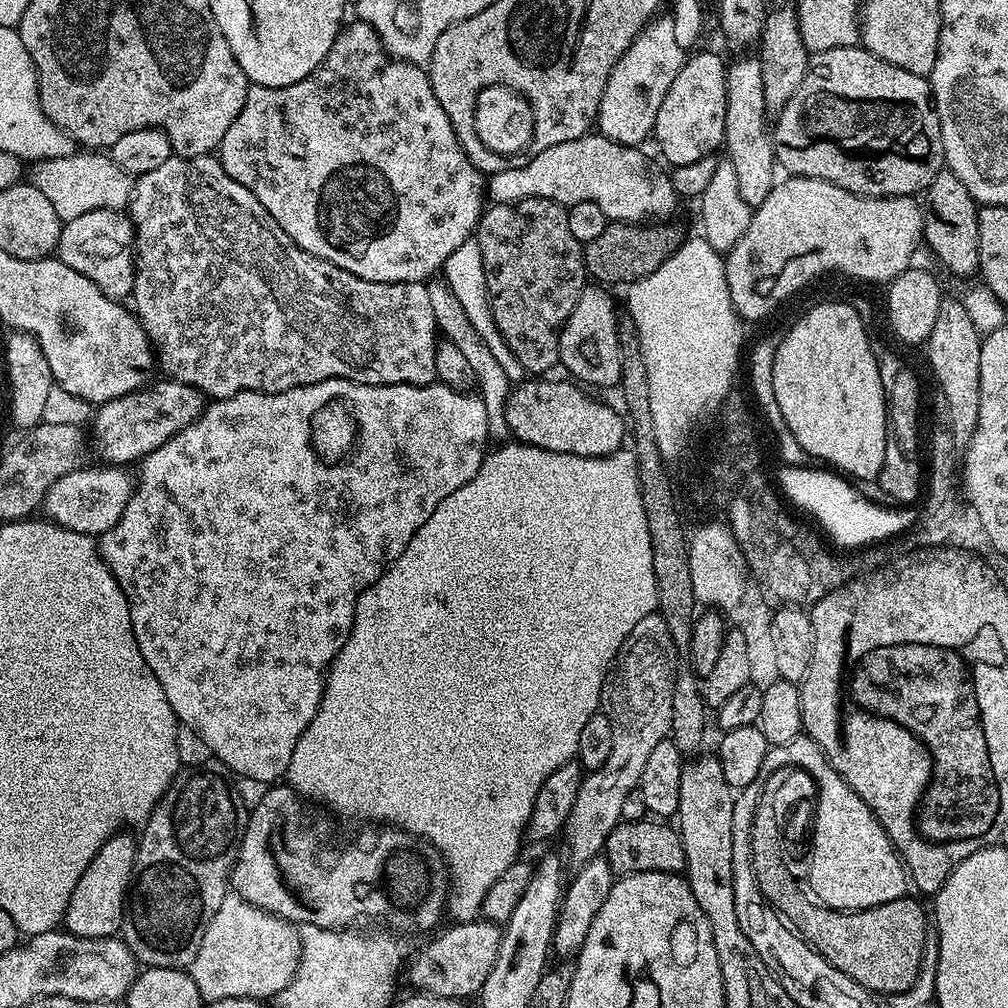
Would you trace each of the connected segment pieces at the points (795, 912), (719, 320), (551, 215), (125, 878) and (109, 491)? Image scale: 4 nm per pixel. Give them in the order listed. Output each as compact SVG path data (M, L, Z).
M797 879L790 888L786 886L786 908L780 906L776 894L764 897L768 905L787 922L788 927L823 960L860 984L867 992L898 995L914 986L926 950L930 916L924 913L918 901L911 900L911 895L876 908L844 911L817 902Z
M703 238L685 239L684 243L658 270L646 274L627 289L627 315L636 327L640 350L649 376L650 416L656 428L656 439L664 444L664 452L676 452L688 436L688 428L703 421L732 388L736 367L740 364L740 343L744 340L742 321L736 315L730 290L726 286L724 256L714 251Z
M522 198L513 204L492 204L483 209L480 223L476 225L474 239L478 242L478 250L482 250L482 266L486 274L486 290L490 298L490 310L494 314L494 322L498 326L498 330L502 330L502 338L506 338L506 346L510 346L510 351L514 353L514 358L518 358L518 362L522 362L525 373L551 373L548 371L560 364L560 329L570 318L570 310L574 310L574 302L578 302L582 290L586 287L584 245L578 242L578 238L574 238L574 233L570 230L565 205L556 204L546 198Z
M117 834L94 854L90 866L78 878L78 886L68 899L68 905L64 911L63 927L73 936L82 938L106 938L115 937L121 931L124 923L124 910L128 899L128 890L132 882L132 873L136 870L137 841L125 834Z
M80 466L75 471L58 478L46 490L42 512L53 524L61 524L63 528L92 536L110 530L110 526L118 522L125 502L127 501L124 499L124 480L116 476L116 466L106 468Z

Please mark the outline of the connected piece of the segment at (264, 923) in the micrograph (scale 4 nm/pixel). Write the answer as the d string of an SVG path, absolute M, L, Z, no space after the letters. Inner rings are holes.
M225 896L222 906L210 918L198 946L198 954L190 966L190 975L194 986L198 988L201 1001L211 1002L222 998L250 998L263 1001L264 996L277 997L282 989L291 984L292 979L286 970L280 972L258 972L259 966L266 970L270 964L264 960L259 964L258 949L268 950L272 943L294 942L292 932L287 932L286 922L279 916L271 916L260 908L255 908L241 896Z

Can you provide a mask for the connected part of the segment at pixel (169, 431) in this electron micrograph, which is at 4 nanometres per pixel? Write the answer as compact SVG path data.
M171 378L161 381L161 384L149 383L139 392L119 396L95 409L96 440L104 448L116 448L117 465L128 466L131 460L137 461L147 452L154 451L171 436L193 424L204 411L206 397L203 392Z

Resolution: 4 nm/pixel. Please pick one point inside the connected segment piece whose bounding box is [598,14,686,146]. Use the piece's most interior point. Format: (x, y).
(642, 77)

